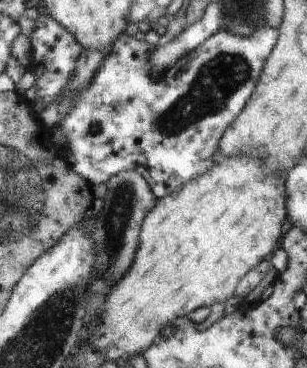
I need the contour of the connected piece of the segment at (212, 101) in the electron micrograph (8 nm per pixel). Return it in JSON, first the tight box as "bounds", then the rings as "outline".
{"bounds":[59,26,278,200],"outline":[[[268,26],[253,31],[249,37],[221,29],[169,70],[151,74],[147,56],[155,45],[139,41],[132,31],[121,34],[90,86],[76,97],[73,109],[59,124],[67,137],[65,150],[74,172],[95,185],[107,183],[121,172],[135,172],[144,178],[151,193],[159,200],[213,170],[212,154],[218,150],[225,130],[252,96],[276,43],[278,30]]]}

